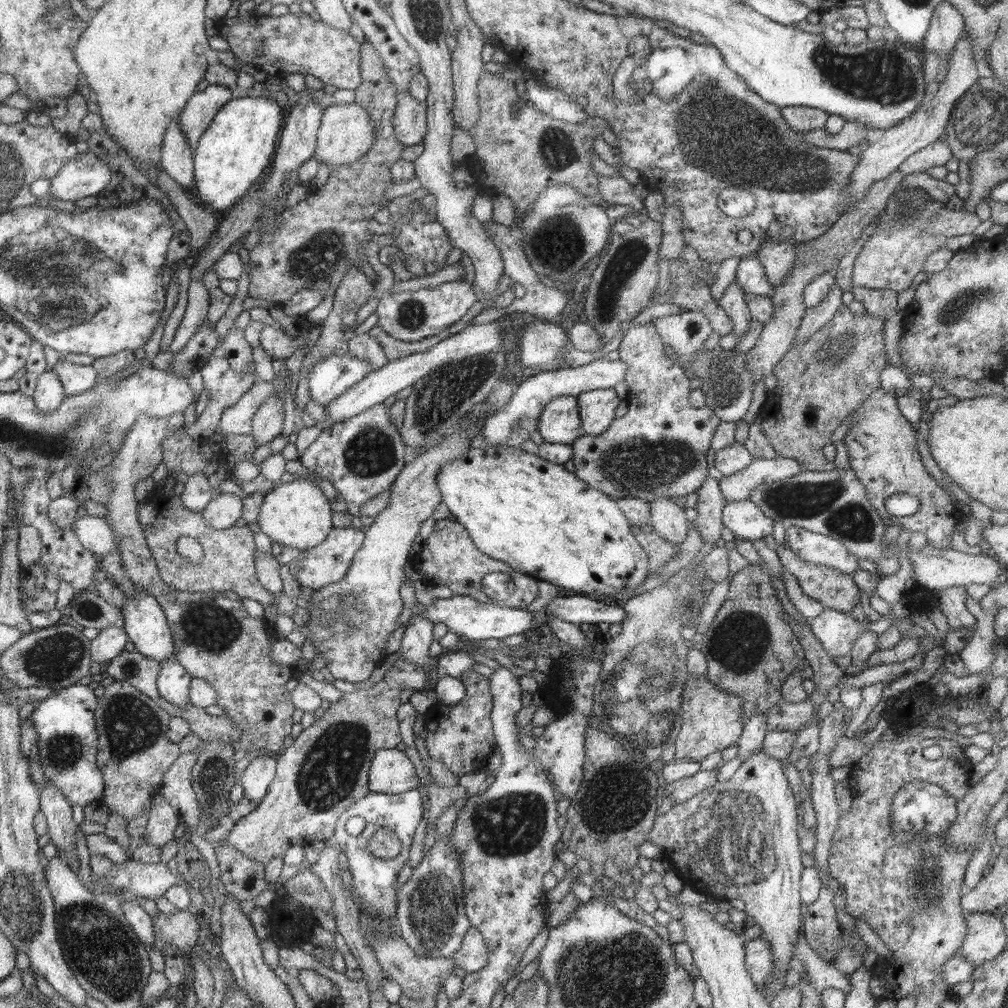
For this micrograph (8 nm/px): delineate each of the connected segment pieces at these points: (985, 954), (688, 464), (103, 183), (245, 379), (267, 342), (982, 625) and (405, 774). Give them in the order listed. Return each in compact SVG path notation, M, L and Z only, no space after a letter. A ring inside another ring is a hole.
M972 913L967 917L967 931L955 956L964 956L972 964L981 965L1005 950L1006 931L1001 918L993 913Z
M648 322L628 328L619 344L619 360L627 364L625 381L628 385L628 412L615 418L612 424L599 435L582 434L573 442L572 464L578 478L597 487L599 491L616 498L636 498L650 503L661 496L686 496L696 492L708 474L706 452L710 450L711 440L721 418L712 408L692 407L688 396L695 380L683 367L676 364L665 353L665 344L656 327Z
M91 153L78 154L52 178L48 194L54 199L78 203L101 193L112 180L113 172L106 162Z
M219 352L213 354L199 370L203 378L203 384L206 389L209 390L209 399L207 407L203 414L201 413L196 420L196 423L185 427L185 431L192 435L195 439L208 438L215 432L219 431L219 422L222 415L228 407L232 407L242 396L246 395L246 392L250 390L250 387L257 382L256 373L253 370L247 370L247 372L236 372L232 370L229 362Z
M264 328L259 336L260 346L266 354L276 360L289 358L307 344L307 340L302 336L292 337L287 333L274 328Z
M966 594L966 608L976 618L976 626L972 639L958 654L964 662L968 675L976 675L990 667L995 660L995 640L998 638L994 632L996 612L984 612L972 596Z
M380 749L369 768L369 790L380 794L400 794L414 790L418 776L412 760L400 750Z

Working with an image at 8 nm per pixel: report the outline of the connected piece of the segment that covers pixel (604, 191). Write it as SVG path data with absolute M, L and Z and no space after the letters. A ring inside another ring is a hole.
M600 176L601 185L598 186L598 200L608 203L608 205L628 205L633 213L640 213L645 207L643 200L634 196L634 186L622 176Z

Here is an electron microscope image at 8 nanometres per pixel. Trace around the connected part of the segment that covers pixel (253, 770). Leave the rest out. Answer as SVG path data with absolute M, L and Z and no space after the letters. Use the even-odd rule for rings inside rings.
M264 755L254 758L242 772L241 784L246 798L260 804L272 784L277 769L275 756Z

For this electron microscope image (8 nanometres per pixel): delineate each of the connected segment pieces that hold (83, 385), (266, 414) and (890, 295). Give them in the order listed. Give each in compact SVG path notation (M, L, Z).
M61 358L54 365L53 371L62 381L67 397L88 392L97 384L98 373L92 365L78 365Z
M271 397L264 402L252 417L250 438L254 438L257 445L268 444L276 436L280 436L284 430L285 409L282 398Z
M853 285L854 299L862 302L870 316L888 318L900 309L898 308L898 293L892 290L872 290Z

